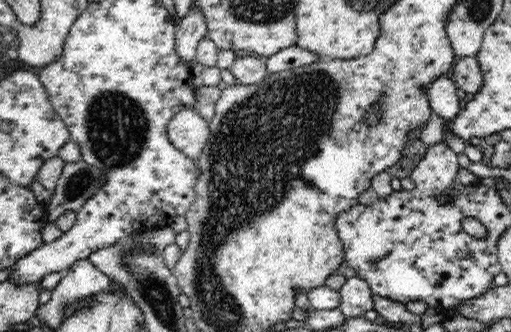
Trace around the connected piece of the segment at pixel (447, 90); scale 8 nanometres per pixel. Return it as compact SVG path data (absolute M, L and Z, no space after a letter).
M449 74L436 79L427 92L431 111L443 117L444 120L455 118L462 107L456 95L456 89Z

